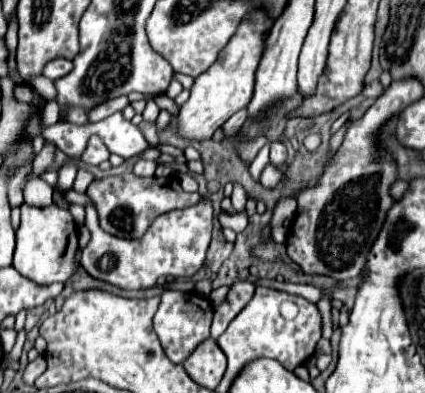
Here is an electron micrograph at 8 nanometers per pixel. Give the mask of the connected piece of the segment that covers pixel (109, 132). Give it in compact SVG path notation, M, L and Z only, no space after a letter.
M119 111L105 117L103 121L91 123L89 127L91 127L93 135L101 137L101 141L105 143L105 147L111 153L121 155L123 159L135 157L151 147L151 143L143 137L139 127L135 127L131 121L123 119L123 115Z

